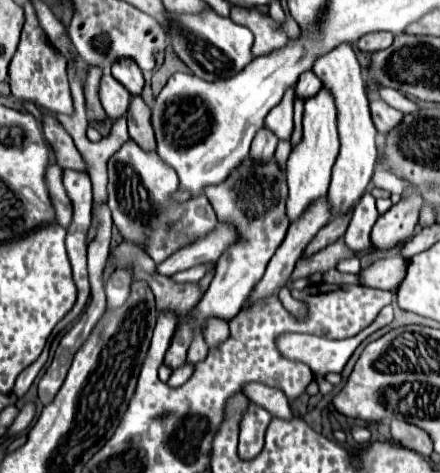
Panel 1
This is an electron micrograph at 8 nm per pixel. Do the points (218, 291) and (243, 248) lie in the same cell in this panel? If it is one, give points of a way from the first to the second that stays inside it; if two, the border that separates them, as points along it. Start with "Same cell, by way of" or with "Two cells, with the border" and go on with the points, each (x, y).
Same cell, by way of (222, 288)

